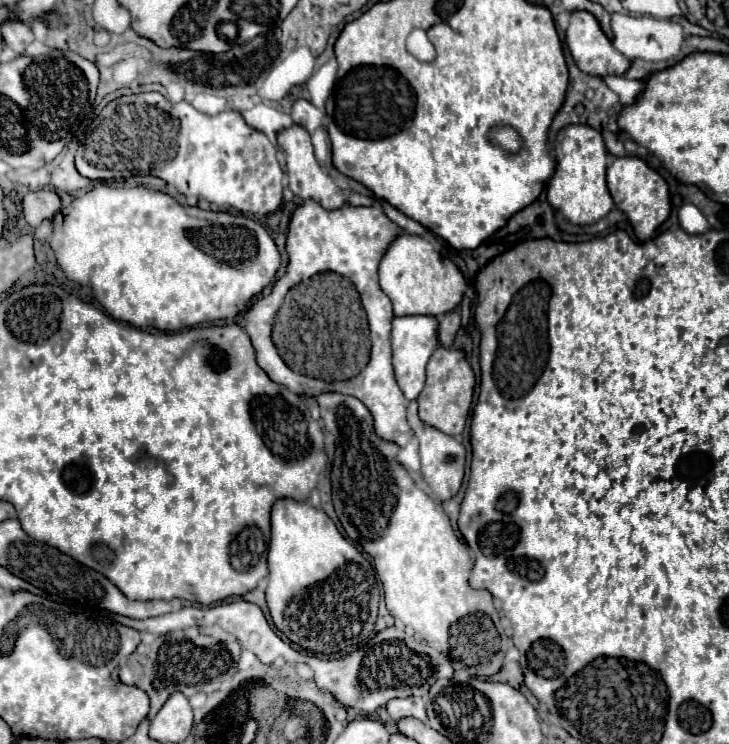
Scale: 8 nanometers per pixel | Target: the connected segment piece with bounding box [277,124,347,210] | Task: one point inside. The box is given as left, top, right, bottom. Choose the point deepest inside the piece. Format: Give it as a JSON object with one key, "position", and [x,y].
{"position":[306,178]}

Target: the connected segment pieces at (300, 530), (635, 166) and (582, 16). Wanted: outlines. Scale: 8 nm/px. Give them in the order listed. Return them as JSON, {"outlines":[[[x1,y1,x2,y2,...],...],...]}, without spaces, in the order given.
{"outlines":[[[281,498,271,510,271,542,267,554,269,580,267,580,267,606,273,624,303,650,313,654,343,654,357,648,375,630,379,588,375,582,373,566,365,556,339,532,321,508,313,508,309,502,295,502]],[[637,156,615,158,615,162,607,168,607,186,615,200,615,206,629,216,637,240,649,240,657,226,661,226,671,214,667,182]],[[573,12,567,28,567,46,581,72,591,76,619,76,631,68,631,60,623,56,607,34,601,30,597,18,589,12]]]}

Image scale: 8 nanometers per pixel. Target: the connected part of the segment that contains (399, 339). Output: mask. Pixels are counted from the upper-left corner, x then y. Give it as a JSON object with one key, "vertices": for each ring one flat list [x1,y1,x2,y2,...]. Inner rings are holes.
{"vertices":[[417,314,417,316,401,316,393,320,393,334,391,334,391,354,393,354,393,370,395,380,405,394,407,400,415,400,425,384,425,364,433,350,439,346,437,338,439,318,429,314]]}

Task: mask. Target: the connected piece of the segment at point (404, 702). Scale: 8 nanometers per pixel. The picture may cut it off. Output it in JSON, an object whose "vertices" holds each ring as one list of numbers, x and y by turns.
{"vertices":[[409,696,409,698,393,698,387,702,387,712,393,720,399,720,401,716,413,716,417,720,427,720,425,714,425,702,417,696]]}

